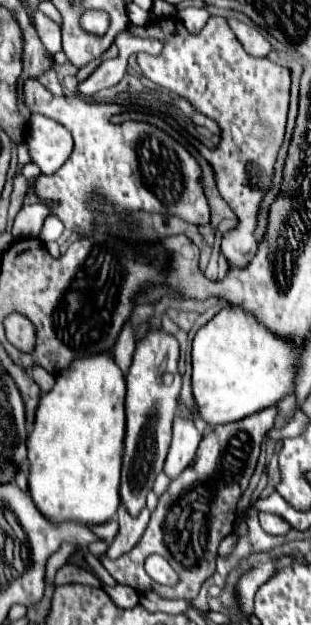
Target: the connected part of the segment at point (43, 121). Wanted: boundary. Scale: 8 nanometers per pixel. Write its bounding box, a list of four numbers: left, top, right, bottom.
[28,115,72,173]

